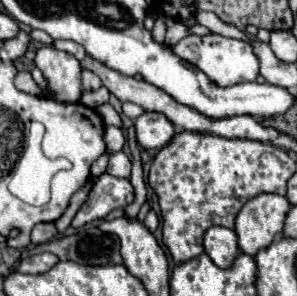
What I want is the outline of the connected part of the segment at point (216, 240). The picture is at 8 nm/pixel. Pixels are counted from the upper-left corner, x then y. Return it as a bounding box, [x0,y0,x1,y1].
[203,227,241,269]

